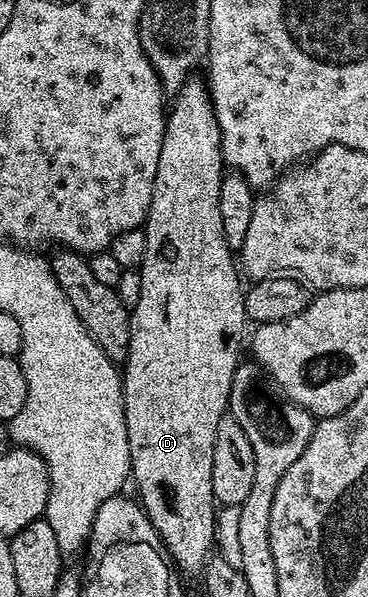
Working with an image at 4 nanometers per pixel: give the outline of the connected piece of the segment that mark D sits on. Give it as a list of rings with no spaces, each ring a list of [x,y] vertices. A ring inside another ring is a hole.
[[[185,80],[173,100],[174,105],[171,103],[168,108],[152,202],[144,225],[146,249],[140,269],[140,298],[130,312],[131,342],[122,376],[122,401],[126,407],[130,476],[132,484],[138,487],[137,499],[158,531],[162,547],[177,571],[198,574],[203,571],[216,544],[212,450],[216,426],[220,426],[220,418],[227,415],[230,407],[232,378],[240,363],[238,351],[244,348],[242,335],[248,321],[243,277],[235,253],[225,241],[220,218],[220,188],[224,175],[222,131],[216,122],[207,81]]]

